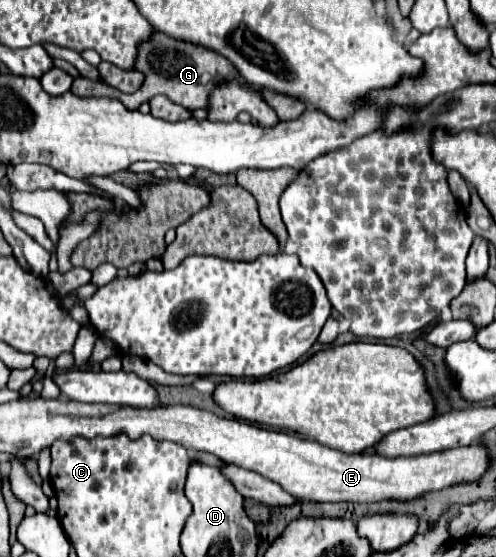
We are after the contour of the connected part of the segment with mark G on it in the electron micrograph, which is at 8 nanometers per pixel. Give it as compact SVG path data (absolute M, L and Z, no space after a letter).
M156 32L154 40L150 40L150 44L142 44L142 56L138 56L138 70L144 72L146 78L144 78L142 88L136 90L134 94L120 96L120 90L110 88L104 82L94 82L94 80L88 80L88 78L82 78L82 76L74 80L72 92L76 96L108 96L108 98L116 98L130 110L136 110L142 102L148 102L156 94L164 94L172 102L176 102L176 104L180 104L180 106L184 106L188 110L194 110L194 108L206 108L208 94L210 94L210 88L214 84L220 84L222 80L238 76L234 66L226 58L218 56L216 52L210 52L206 48L198 48L194 44L182 44L178 40L170 40L162 32Z

